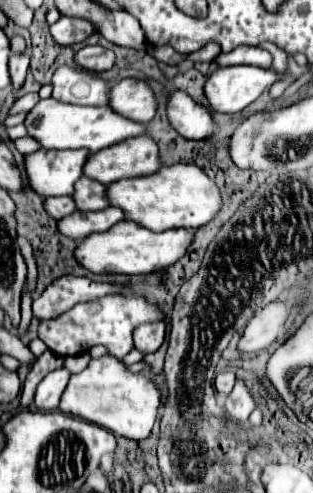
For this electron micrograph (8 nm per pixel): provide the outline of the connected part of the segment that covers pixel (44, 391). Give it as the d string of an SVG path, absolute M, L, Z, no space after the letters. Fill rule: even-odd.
M66 368L50 372L36 390L36 398L34 398L36 406L42 410L56 410L60 396L68 384L68 378L70 378L70 372Z

